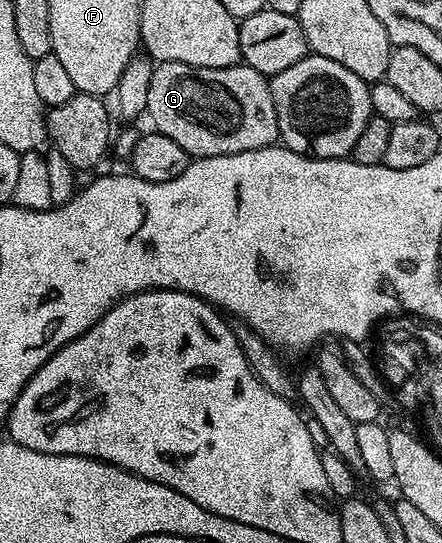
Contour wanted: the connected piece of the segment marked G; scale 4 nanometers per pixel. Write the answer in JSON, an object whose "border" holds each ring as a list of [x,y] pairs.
{"border":[[[157,62],[150,77],[150,93],[147,118],[152,118],[151,126],[166,137],[178,141],[190,157],[205,155],[233,155],[254,149],[273,146],[280,138],[278,113],[269,80],[262,73],[243,65],[206,69],[191,67],[185,63]]]}

